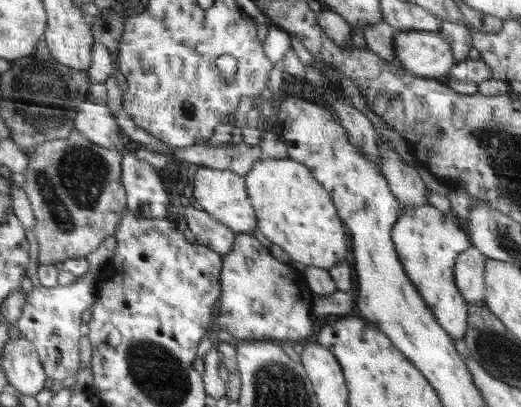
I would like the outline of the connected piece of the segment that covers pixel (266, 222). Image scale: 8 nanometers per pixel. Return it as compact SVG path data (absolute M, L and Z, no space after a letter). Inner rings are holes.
M286 159L260 160L244 175L246 191L254 207L258 230L276 246L280 246L293 262L303 263L306 267L330 269L340 261L346 260L346 234L341 218L336 214L336 207L330 194L315 180L311 171L300 162Z

